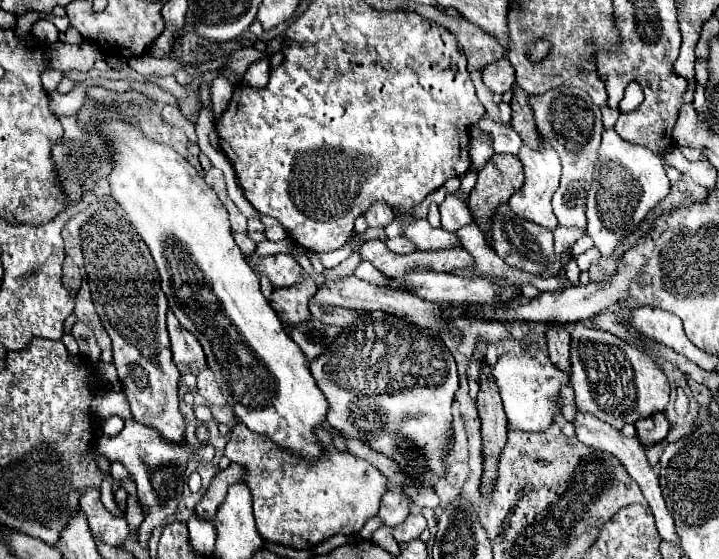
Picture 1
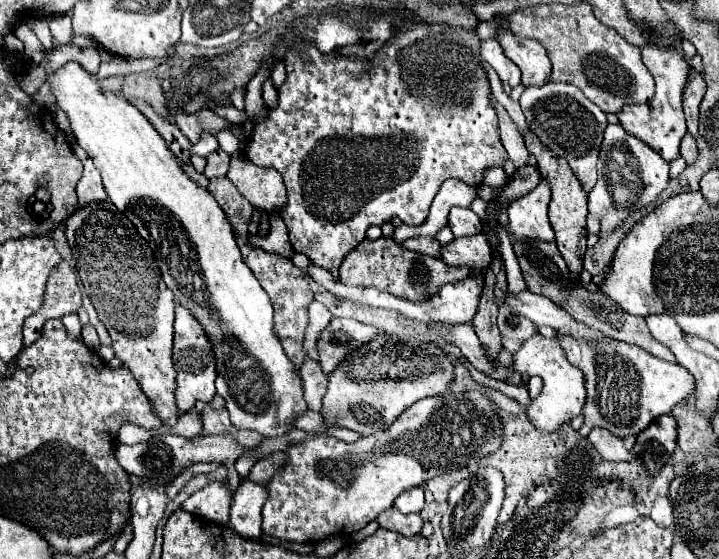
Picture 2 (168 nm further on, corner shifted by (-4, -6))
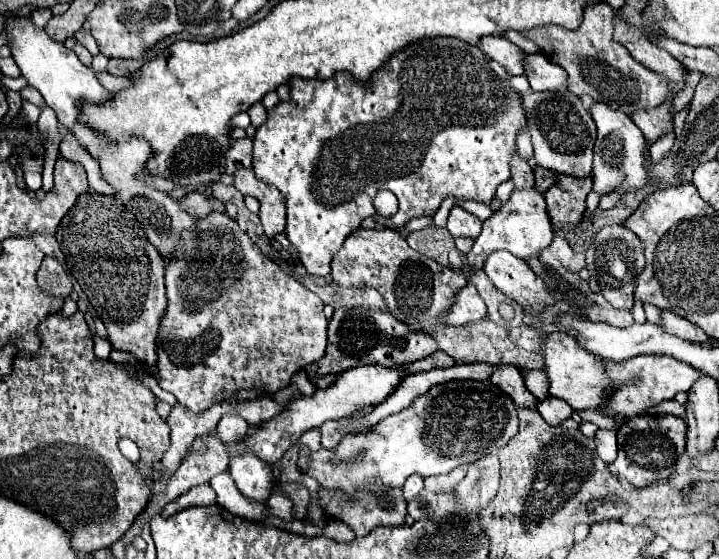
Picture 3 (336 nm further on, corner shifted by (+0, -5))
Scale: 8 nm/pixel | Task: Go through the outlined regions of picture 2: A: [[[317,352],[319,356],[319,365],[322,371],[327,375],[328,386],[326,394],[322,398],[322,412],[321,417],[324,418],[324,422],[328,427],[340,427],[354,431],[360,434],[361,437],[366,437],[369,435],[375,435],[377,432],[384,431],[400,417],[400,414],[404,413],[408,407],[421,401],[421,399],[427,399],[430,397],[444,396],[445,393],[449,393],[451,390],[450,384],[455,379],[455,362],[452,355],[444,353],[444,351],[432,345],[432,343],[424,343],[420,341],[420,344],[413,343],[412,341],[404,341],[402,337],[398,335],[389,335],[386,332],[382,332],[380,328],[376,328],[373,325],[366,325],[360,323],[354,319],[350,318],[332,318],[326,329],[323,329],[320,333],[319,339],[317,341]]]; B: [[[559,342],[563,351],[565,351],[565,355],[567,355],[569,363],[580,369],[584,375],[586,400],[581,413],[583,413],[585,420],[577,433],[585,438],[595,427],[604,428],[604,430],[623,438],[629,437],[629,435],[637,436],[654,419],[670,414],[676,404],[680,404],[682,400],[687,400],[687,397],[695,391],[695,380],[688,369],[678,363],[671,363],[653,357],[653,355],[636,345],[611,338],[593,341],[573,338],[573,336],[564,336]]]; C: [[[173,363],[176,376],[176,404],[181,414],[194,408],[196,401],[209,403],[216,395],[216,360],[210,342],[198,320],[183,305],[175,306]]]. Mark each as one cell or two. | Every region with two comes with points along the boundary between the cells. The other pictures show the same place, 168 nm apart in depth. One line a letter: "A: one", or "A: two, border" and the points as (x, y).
A: two, border (382, 332), (349, 353), (327, 375)
B: one
C: one

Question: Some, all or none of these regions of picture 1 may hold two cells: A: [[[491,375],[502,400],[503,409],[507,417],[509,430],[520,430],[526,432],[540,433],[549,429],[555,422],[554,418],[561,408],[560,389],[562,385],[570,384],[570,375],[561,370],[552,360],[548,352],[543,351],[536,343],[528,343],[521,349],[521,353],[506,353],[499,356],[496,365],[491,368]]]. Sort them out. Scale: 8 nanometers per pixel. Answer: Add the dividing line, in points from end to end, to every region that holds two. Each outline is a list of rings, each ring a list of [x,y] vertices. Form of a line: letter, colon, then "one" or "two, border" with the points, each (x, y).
A: one

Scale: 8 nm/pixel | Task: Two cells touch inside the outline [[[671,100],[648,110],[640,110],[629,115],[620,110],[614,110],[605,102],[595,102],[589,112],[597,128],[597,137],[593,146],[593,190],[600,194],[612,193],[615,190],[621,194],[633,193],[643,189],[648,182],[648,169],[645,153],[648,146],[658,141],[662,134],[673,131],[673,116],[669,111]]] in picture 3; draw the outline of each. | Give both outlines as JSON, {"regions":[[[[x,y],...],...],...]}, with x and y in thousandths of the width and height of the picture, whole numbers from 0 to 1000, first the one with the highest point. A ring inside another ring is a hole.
{"regions":[[[[933,179],[901,197],[890,197],[876,206],[879,218],[887,225],[896,243],[900,259],[915,252],[921,240],[936,234],[936,208],[930,199],[933,193]]],[[[829,181],[825,190],[821,190],[819,200],[830,229],[830,245],[825,261],[825,299],[822,309],[825,313],[825,340],[832,343],[836,352],[839,347],[851,345],[855,340],[869,349],[871,345],[880,345],[887,338],[894,338],[901,326],[901,292],[896,277],[901,272],[901,259],[893,242],[893,234],[879,218],[875,204],[854,197],[841,182]]]]}

